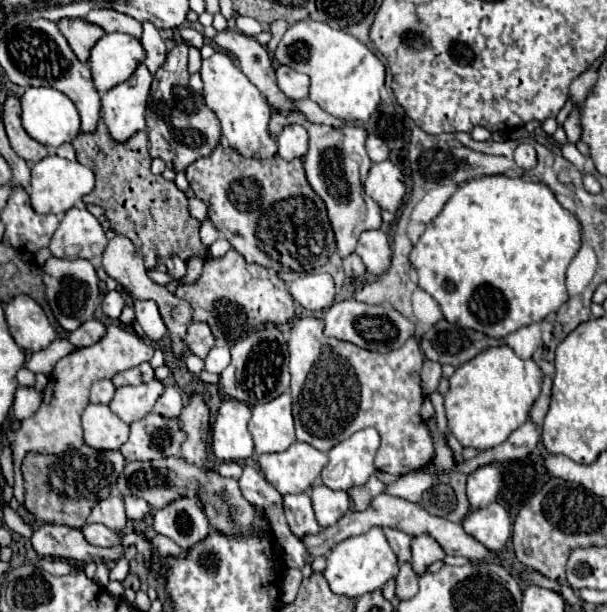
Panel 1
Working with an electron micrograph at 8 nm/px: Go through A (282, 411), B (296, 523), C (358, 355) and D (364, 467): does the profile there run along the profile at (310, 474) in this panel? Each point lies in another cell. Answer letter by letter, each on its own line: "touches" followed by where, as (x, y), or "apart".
A: touches (275, 451)
B: touches (295, 492)
C: touches (312, 445)
D: touches (324, 465)

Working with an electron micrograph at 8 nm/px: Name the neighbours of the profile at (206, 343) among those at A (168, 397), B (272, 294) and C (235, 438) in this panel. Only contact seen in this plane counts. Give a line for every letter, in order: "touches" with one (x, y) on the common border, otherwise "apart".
A: apart
B: touches (209, 327)
C: apart

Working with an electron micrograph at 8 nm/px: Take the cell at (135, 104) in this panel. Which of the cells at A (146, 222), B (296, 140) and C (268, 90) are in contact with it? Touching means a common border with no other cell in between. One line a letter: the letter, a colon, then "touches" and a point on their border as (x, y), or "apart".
A: touches (113, 137)
B: apart
C: apart

